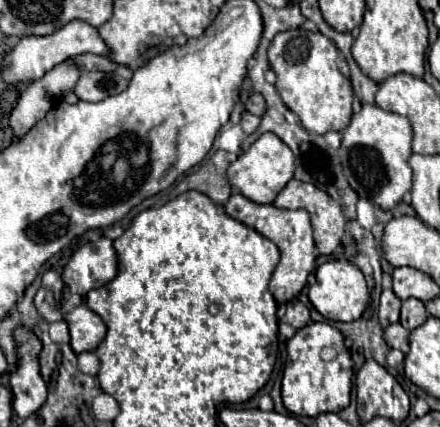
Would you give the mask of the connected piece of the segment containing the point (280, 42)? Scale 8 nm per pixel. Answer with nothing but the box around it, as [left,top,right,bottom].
[268,29,354,135]

